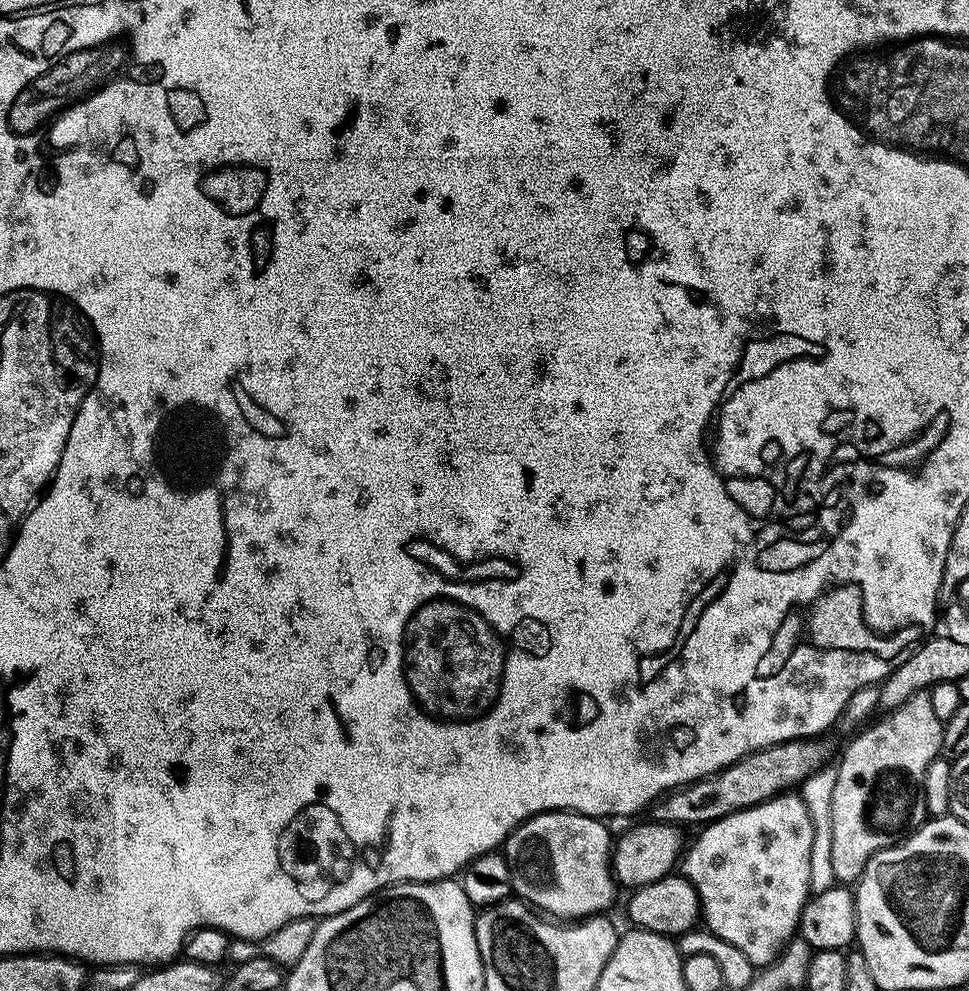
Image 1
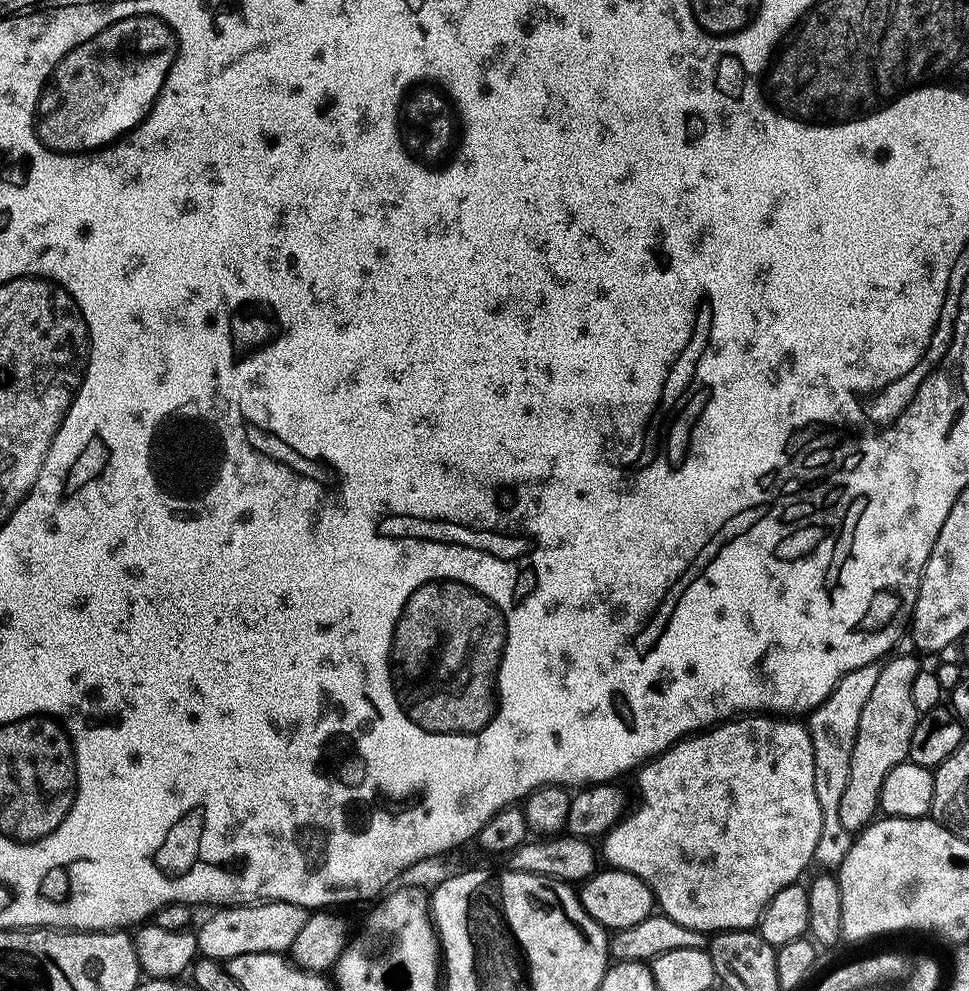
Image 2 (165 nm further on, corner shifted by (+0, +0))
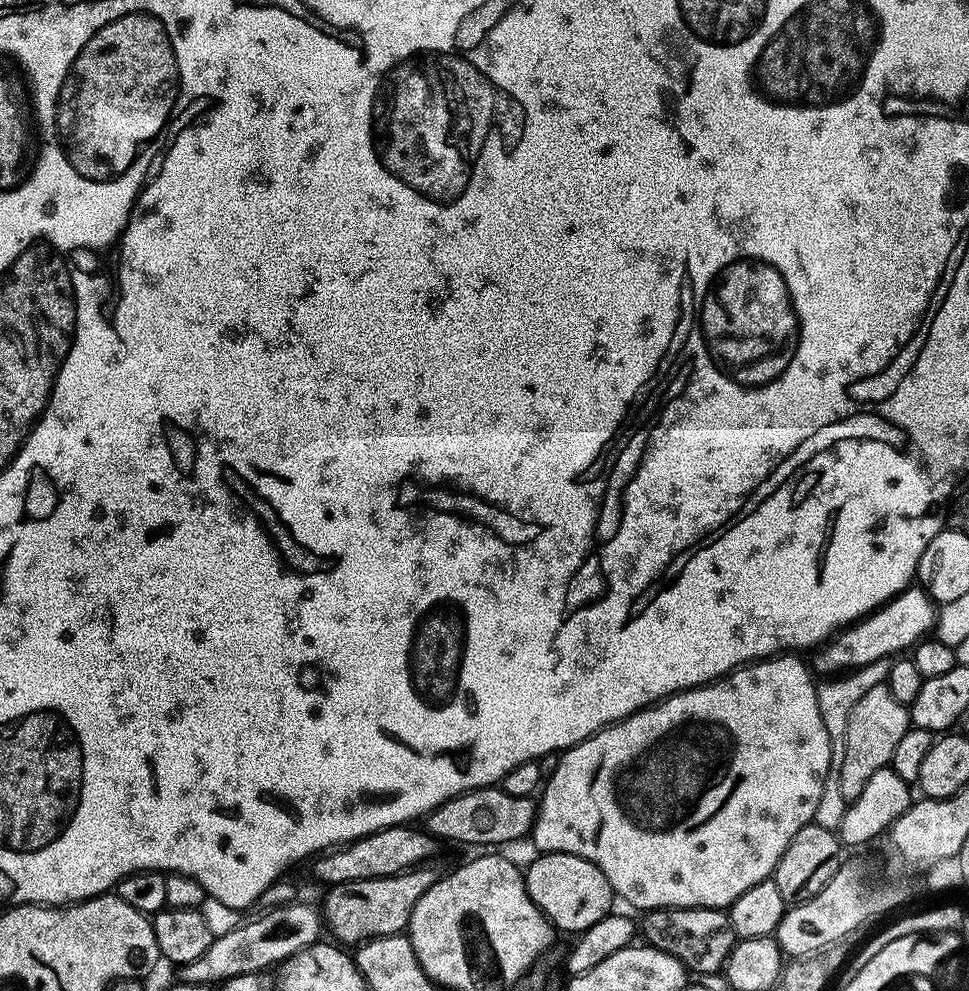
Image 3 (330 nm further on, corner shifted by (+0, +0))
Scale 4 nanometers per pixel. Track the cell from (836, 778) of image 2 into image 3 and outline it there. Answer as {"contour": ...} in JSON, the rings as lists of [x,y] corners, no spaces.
{"contour":[[[891,659],[879,660],[865,668],[858,668],[841,675],[839,678],[828,678],[818,688],[818,710],[822,710],[822,722],[826,722],[826,730],[830,730],[832,753],[830,754],[830,774],[822,794],[822,802],[818,802],[818,810],[814,814],[815,823],[823,828],[839,829],[842,818],[846,818],[846,810],[850,801],[842,798],[842,765],[846,759],[846,733],[850,731],[850,714],[854,714],[854,706],[870,694],[870,690],[883,688],[889,683],[888,675],[892,672]]]}

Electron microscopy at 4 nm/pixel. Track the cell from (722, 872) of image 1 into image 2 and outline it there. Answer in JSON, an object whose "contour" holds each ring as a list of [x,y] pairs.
{"contour":[[[749,714],[689,736],[687,740],[681,740],[679,744],[663,752],[657,759],[648,761],[635,777],[636,784],[640,787],[640,808],[633,807],[617,828],[603,837],[603,859],[605,856],[615,871],[629,872],[642,878],[642,882],[646,882],[646,886],[650,886],[650,890],[656,895],[659,911],[680,926],[705,934],[750,932],[759,929],[768,904],[774,902],[774,898],[782,894],[782,890],[805,879],[804,871],[810,866],[813,867],[818,838],[822,838],[822,806],[818,806],[818,786],[814,786],[814,742],[807,727],[800,723],[796,718]]]}

